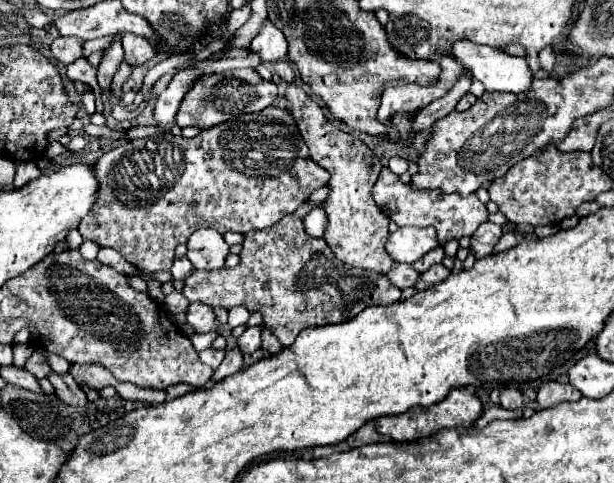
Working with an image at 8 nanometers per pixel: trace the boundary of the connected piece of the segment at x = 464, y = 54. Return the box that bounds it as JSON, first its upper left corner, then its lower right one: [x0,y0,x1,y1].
[453,41,533,93]

